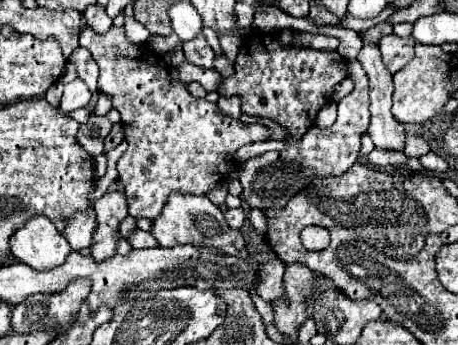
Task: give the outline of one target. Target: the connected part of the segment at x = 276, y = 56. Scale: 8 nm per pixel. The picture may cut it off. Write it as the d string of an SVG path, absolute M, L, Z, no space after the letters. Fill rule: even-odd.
M255 31L242 41L237 59L233 63L235 73L221 77L217 93L221 97L239 97L241 111L247 115L269 117L279 123L287 135L289 145L297 145L301 137L315 125L317 111L331 103L331 93L337 83L347 77L345 61L335 51L315 51L307 47L281 46L273 32ZM239 61L243 63L239 67Z

